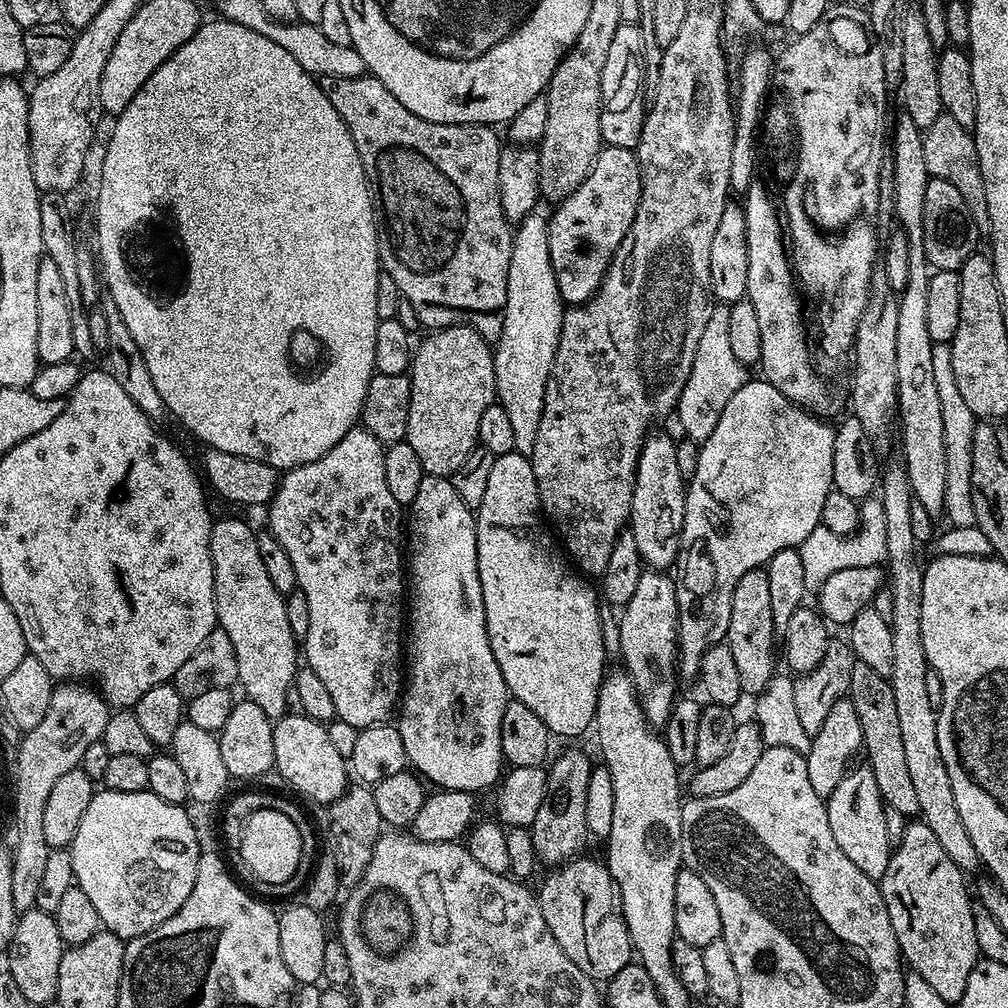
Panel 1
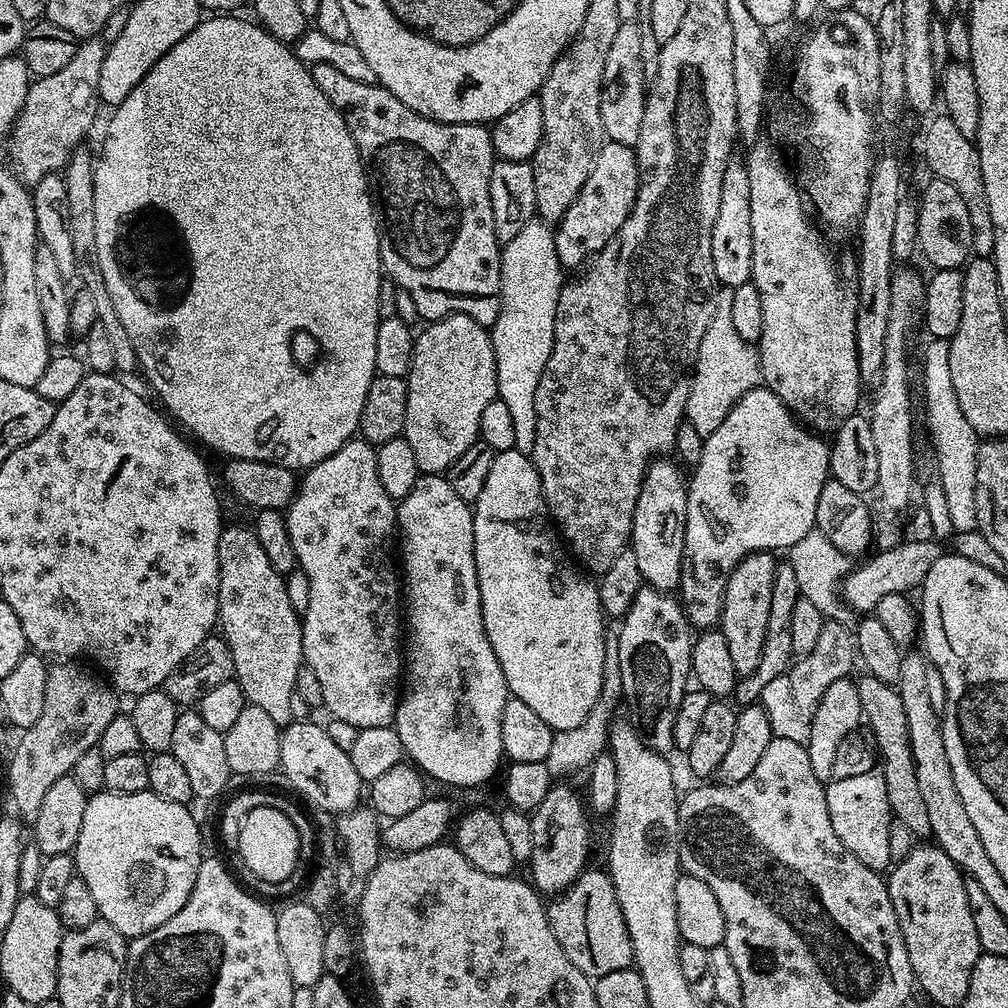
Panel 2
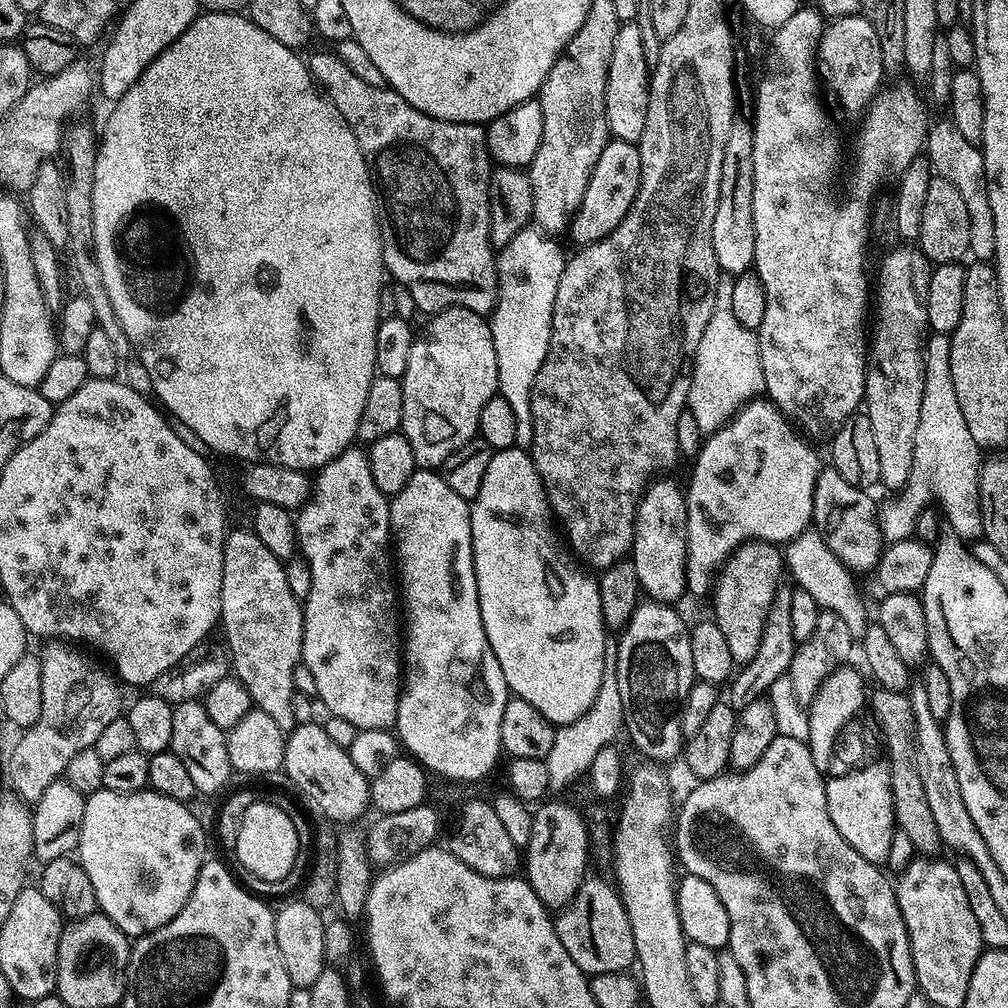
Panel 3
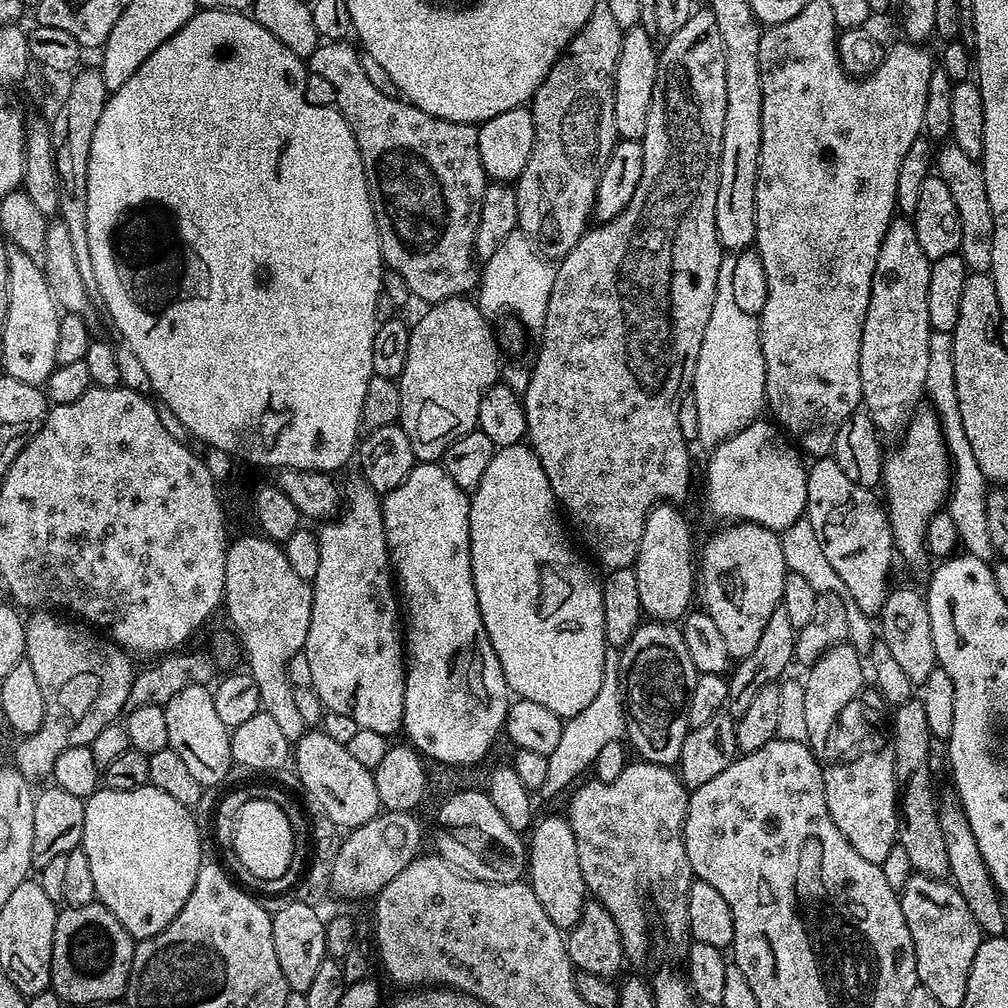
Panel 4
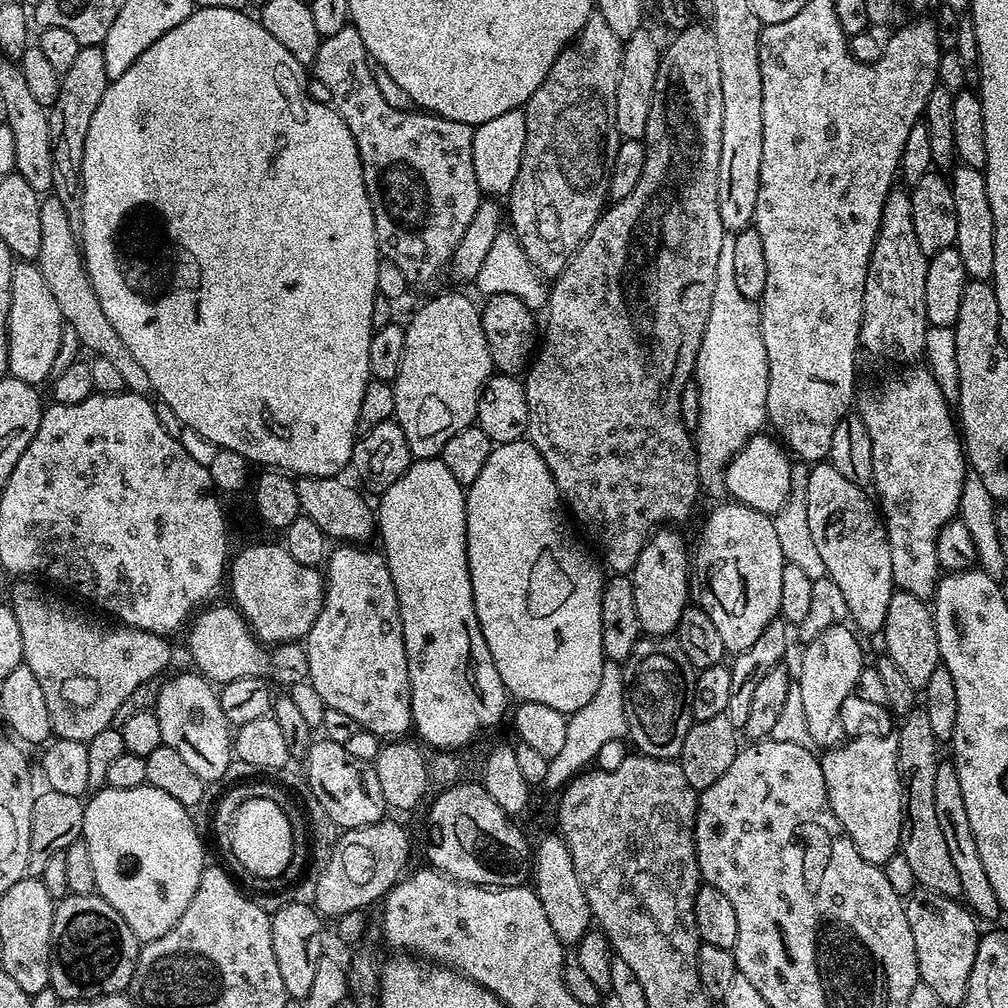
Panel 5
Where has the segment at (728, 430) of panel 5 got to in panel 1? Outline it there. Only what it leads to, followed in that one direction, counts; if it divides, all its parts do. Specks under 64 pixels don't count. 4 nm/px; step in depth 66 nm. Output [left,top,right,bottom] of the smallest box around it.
[674,306,750,442]

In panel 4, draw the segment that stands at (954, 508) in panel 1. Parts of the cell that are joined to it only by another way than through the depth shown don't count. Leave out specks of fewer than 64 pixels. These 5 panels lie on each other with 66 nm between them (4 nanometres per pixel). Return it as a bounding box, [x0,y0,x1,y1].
[924,332,994,561]

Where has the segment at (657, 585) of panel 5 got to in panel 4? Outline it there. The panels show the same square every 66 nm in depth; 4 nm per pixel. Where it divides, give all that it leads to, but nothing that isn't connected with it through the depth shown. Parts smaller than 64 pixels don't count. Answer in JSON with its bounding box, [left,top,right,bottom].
[634,502,698,622]

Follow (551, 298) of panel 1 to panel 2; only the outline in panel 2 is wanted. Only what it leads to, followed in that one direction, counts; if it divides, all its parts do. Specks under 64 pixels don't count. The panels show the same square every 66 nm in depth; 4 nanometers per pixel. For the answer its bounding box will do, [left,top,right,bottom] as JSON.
[490,218,566,456]

